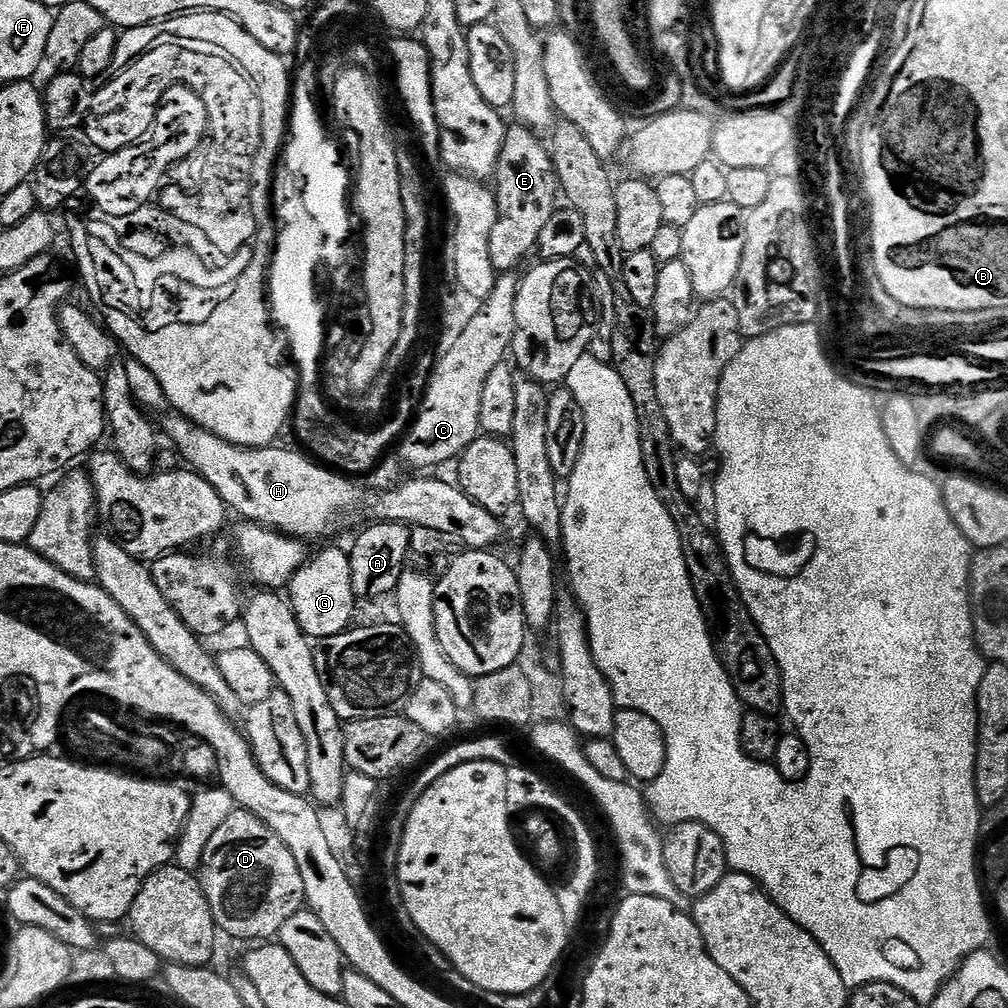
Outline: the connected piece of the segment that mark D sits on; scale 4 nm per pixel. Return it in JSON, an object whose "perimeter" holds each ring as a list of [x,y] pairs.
{"perimeter":[[[243,810],[232,811],[230,818],[226,818],[226,822],[218,826],[218,830],[214,830],[210,842],[206,842],[198,879],[217,929],[236,940],[271,941],[279,937],[286,921],[294,918],[294,914],[305,907],[302,874],[298,874],[298,862],[294,862],[294,854],[290,854],[286,842],[282,842],[282,838],[278,838],[278,834],[274,834],[274,830],[266,826],[266,822]]]}

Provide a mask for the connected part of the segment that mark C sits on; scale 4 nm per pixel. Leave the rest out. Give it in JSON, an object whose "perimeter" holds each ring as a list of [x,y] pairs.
{"perimeter":[[[519,271],[499,273],[493,292],[483,301],[462,338],[450,353],[439,357],[429,377],[422,408],[419,407],[414,423],[399,445],[400,458],[406,465],[416,470],[428,470],[453,459],[452,464],[481,435],[479,410],[483,387],[490,372],[502,363],[512,347],[516,333],[516,295],[521,279]]]}

